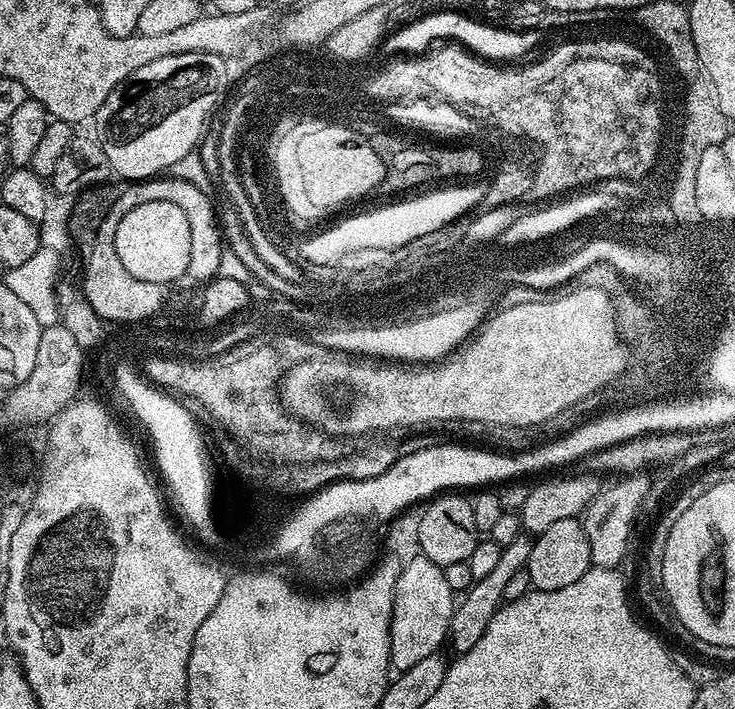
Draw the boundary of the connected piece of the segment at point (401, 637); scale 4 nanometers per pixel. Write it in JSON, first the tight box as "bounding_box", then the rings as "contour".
{"bounding_box":[390,556,454,672],"contour":[[[413,556],[413,560],[403,561],[398,582],[392,591],[390,658],[391,667],[396,672],[404,672],[427,655],[443,649],[452,627],[454,593],[446,583],[443,568],[439,568],[425,556]]]}

